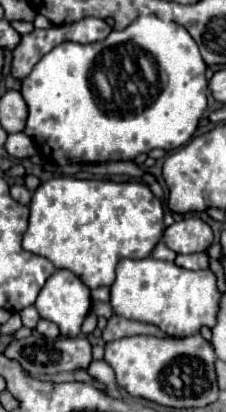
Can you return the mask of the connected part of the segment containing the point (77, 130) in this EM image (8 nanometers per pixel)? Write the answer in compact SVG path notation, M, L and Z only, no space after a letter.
M141 16L139 20L135 20L131 26L127 26L125 30L113 30L103 42L95 42L95 44L77 44L77 42L63 42L63 44L59 44L59 46L55 46L51 52L47 52L35 66L33 66L33 70L23 78L23 86L21 86L21 96L25 98L25 102L27 102L27 106L29 106L29 118L27 118L27 126L25 126L25 134L29 136L29 138L33 138L33 142L39 146L39 152L41 152L41 156L45 158L45 160L49 160L49 162L53 162L53 164L59 164L59 166L65 166L65 164L75 164L75 162L117 162L117 160L131 160L131 158L135 158L137 154L141 154L141 152L149 152L149 150L153 150L153 148L161 148L161 150L167 150L167 152L171 152L171 150L177 150L177 148L181 148L183 144L187 144L189 140L191 140L191 136L193 136L193 132L195 132L195 128L197 128L197 122L199 122L199 118L201 118L201 114L205 112L207 108L207 94L205 90L208 89L208 80L205 76L205 62L203 62L203 58L201 58L201 54L199 54L199 48L197 48L197 44L195 44L195 40L189 36L189 32L185 30L185 28L181 28L179 24L173 24L173 22L167 22L167 20L161 20L161 18L157 18L157 16Z

